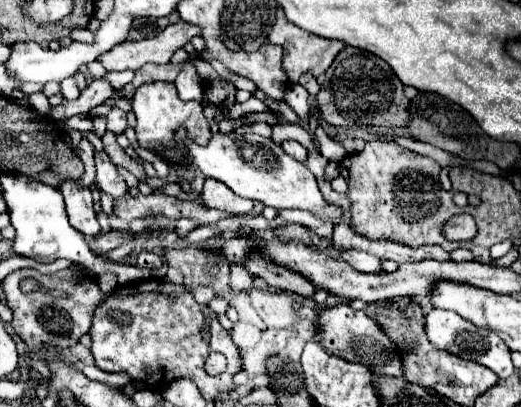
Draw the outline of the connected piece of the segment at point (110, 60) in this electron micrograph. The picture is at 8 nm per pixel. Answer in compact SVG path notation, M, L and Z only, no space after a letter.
M179 19L177 23L171 23L161 33L157 33L153 39L125 41L113 47L109 53L99 57L99 63L103 63L107 71L137 71L145 63L169 63L173 53L197 35L201 35L199 27L187 25Z

